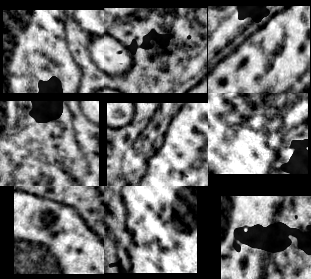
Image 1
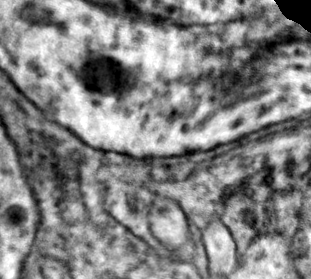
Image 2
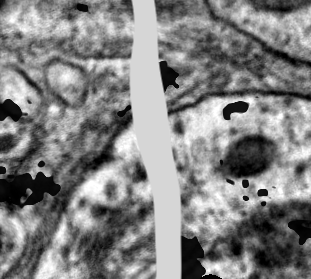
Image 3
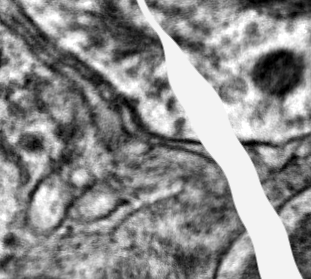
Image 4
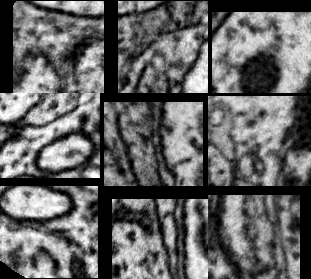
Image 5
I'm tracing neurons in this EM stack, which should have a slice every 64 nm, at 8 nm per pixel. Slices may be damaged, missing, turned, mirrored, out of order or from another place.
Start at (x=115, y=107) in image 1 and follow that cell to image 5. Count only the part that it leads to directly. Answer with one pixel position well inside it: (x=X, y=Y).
(x=67, y=152)

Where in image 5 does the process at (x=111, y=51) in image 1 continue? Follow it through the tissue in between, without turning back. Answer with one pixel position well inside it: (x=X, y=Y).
(x=22, y=202)

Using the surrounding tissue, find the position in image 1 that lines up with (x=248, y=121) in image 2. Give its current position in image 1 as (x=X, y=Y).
(x=226, y=73)

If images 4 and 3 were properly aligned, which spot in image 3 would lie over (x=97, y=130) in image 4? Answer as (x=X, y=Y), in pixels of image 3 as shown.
(x=70, y=142)

